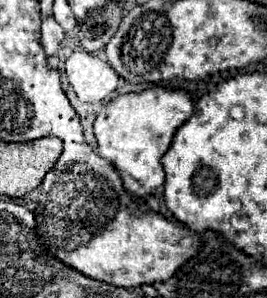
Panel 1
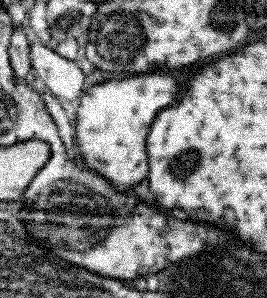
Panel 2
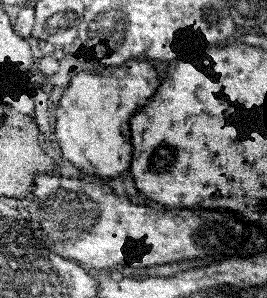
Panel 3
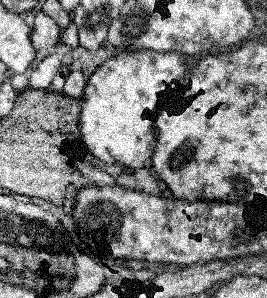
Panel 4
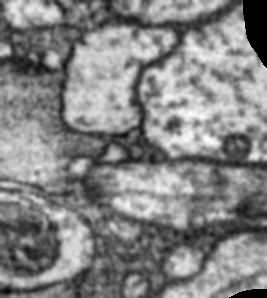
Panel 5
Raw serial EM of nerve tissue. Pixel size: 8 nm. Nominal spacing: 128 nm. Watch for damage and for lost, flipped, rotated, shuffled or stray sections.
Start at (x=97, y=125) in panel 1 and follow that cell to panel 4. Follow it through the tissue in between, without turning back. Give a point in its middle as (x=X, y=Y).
(x=116, y=124)

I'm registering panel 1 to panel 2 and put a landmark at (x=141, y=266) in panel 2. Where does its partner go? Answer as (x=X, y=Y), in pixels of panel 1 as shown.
(x=150, y=267)

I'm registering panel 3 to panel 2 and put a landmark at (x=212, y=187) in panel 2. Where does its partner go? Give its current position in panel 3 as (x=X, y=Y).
(x=194, y=184)

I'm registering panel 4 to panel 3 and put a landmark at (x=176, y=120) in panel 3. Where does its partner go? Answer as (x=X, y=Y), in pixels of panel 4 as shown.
(x=197, y=121)

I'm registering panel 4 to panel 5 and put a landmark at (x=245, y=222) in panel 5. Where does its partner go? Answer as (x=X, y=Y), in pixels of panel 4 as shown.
(x=251, y=260)

